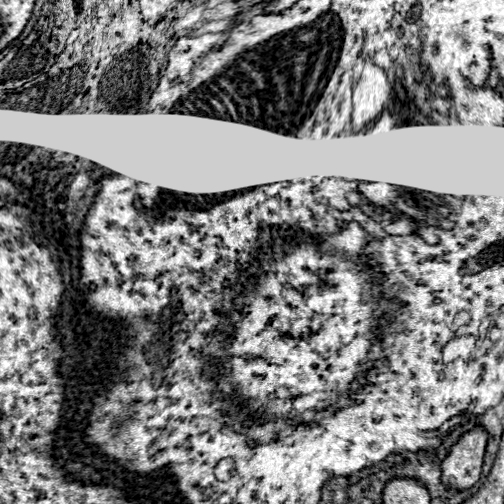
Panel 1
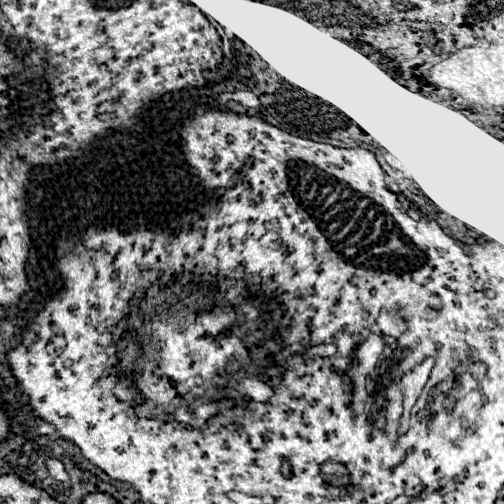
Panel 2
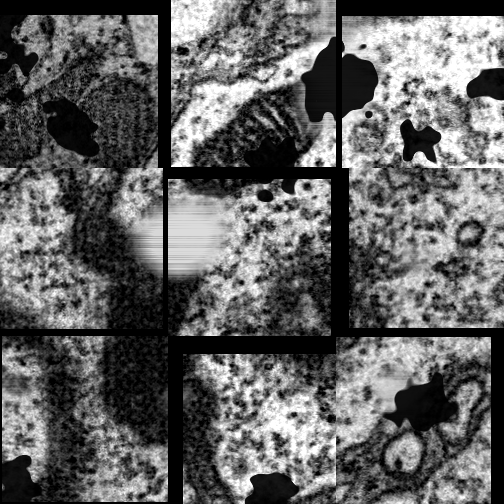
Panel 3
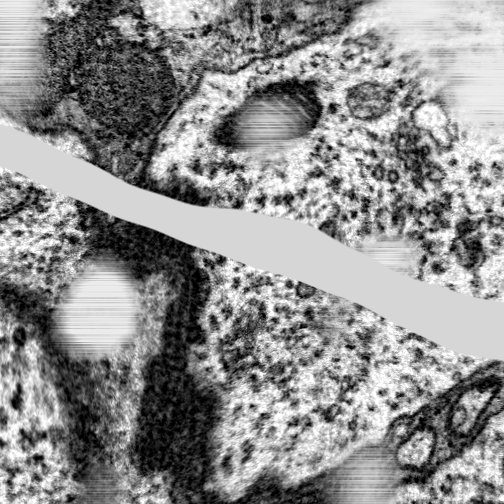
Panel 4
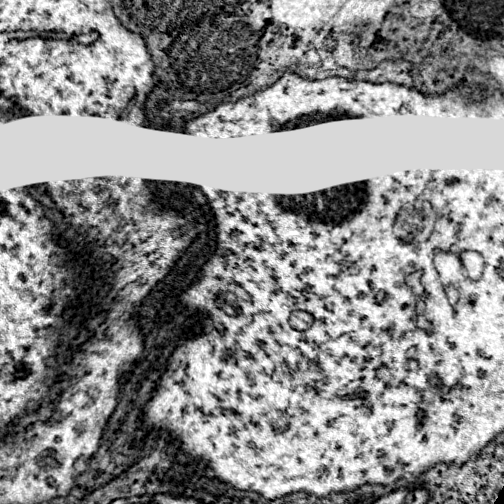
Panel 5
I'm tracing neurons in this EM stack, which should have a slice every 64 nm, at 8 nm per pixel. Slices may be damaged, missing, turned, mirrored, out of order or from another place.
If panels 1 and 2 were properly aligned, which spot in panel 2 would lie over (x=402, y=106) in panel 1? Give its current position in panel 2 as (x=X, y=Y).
(x=397, y=367)

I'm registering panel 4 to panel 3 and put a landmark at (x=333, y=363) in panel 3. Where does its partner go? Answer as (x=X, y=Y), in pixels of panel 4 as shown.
(x=320, y=358)

